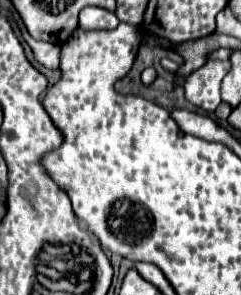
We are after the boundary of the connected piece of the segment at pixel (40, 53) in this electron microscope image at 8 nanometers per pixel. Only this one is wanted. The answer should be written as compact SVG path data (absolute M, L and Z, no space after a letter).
M26 38L28 46L34 52L34 58L50 70L58 70L60 68L60 44L48 44L48 42L40 42L40 40L32 40Z

